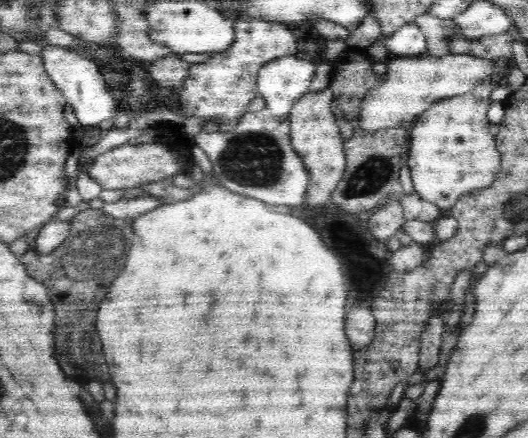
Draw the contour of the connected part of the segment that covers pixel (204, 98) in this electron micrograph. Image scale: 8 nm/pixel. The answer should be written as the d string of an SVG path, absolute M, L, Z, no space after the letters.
M235 20L233 27L234 39L231 46L224 51L211 54L209 60L204 63L190 64L189 76L183 80L182 89L177 92L179 112L183 116L199 116L199 118L212 120L219 126L219 132L229 133L243 119L247 106L257 96L255 84L261 64L264 65L277 57L302 53L301 40L297 40L293 32L281 23L275 24L275 22L263 20Z

